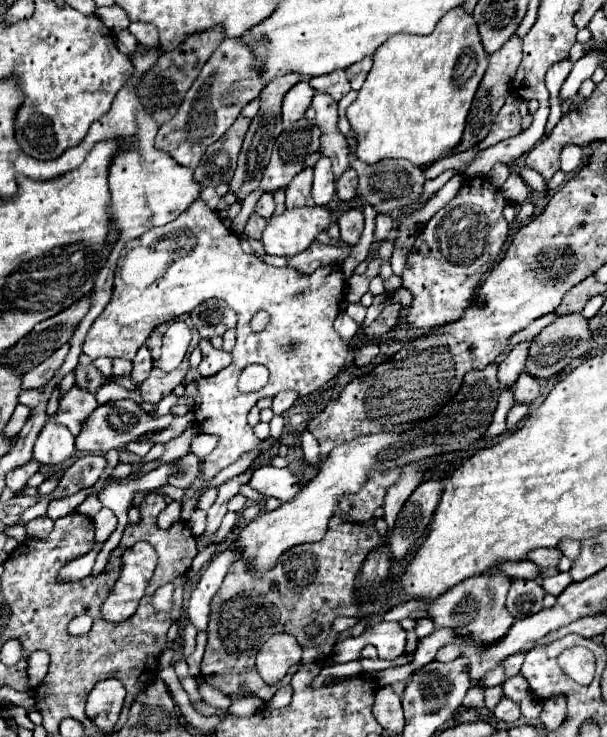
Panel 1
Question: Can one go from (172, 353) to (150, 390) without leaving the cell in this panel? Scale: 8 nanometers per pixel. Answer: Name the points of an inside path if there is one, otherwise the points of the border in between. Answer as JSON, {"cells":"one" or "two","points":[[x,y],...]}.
{"cells":"two","points":[[154,367],[159,367],[161,368],[161,370],[164,370],[165,372],[170,372],[171,370],[176,370],[181,365],[182,362]]}

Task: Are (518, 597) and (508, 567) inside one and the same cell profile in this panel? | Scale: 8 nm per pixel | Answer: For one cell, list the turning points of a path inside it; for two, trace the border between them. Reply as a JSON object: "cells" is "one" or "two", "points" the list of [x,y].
{"cells":"two","points":[[511,580],[529,579],[534,580],[535,582],[537,582],[537,584],[542,585]]}

